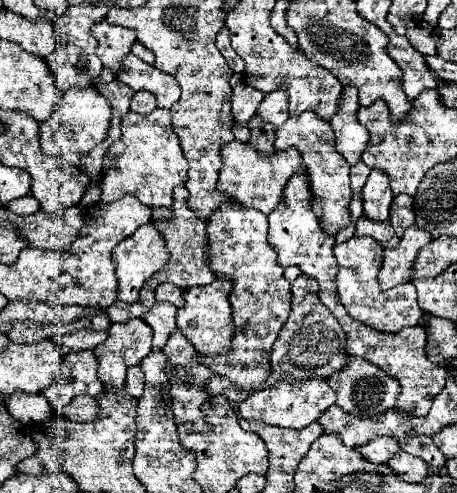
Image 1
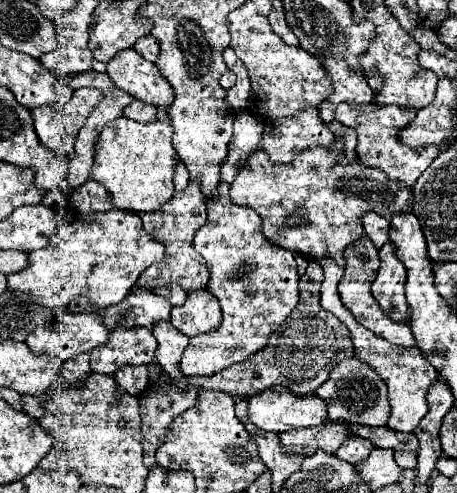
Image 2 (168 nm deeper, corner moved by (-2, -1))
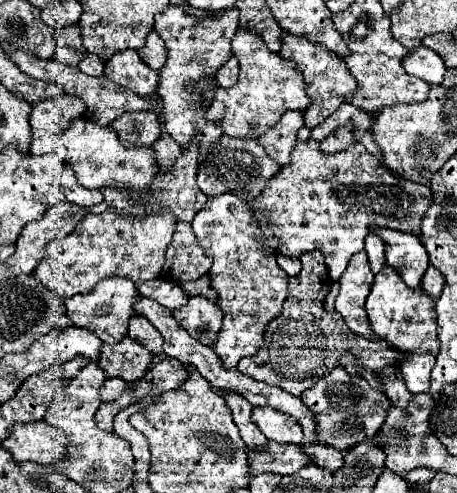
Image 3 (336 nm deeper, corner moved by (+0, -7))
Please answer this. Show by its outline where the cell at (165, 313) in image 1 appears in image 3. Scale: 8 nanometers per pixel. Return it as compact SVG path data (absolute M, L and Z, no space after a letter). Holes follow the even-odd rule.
M122 277L102 279L94 291L66 299L66 315L72 321L72 325L92 331L106 345L114 345L126 335L128 323L136 315L134 303L138 299L142 299L142 295L138 295L138 289L134 287L134 283L130 279L122 279Z

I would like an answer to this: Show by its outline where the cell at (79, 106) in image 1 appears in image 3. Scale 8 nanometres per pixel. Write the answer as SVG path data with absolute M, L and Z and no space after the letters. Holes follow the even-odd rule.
M62 95L62 97L46 99L32 105L30 153L34 155L60 153L62 131L66 131L66 125L72 123L76 117L82 117L84 111L86 111L86 105L82 103L82 99L72 97L72 95Z

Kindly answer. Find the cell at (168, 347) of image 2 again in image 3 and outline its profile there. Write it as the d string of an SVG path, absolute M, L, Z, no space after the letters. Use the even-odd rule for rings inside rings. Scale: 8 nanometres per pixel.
M132 317L130 319L130 327L128 327L128 335L132 339L136 339L140 345L144 345L150 353L158 355L164 349L164 339L162 335L158 335L156 327L146 321L144 317Z

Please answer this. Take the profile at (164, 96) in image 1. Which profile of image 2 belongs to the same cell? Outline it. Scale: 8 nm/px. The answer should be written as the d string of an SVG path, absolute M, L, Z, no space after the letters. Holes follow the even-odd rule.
M124 49L114 55L114 59L108 61L110 79L128 95L134 99L140 99L150 105L168 105L172 99L172 87L154 63L144 61L142 55L138 55L134 49Z

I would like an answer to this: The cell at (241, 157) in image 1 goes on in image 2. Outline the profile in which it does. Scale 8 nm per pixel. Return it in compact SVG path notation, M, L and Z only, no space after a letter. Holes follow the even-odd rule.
M340 133L334 137L334 145L312 147L290 165L270 163L266 153L258 149L230 185L230 199L260 215L262 233L272 245L302 255L312 253L316 259L330 255L344 267L344 249L362 237L364 213L374 211L390 219L394 213L412 211L412 187L388 179L384 171L366 167L362 161L346 161L344 137ZM290 217L302 217L310 223L288 227Z

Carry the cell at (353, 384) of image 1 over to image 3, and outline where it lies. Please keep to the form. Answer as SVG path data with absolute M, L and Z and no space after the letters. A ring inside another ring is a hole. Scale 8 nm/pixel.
M336 367L326 373L314 387L304 391L300 399L314 411L318 423L318 437L326 445L334 445L344 451L344 447L358 445L370 435L382 429L386 419L386 409L390 409L390 401L380 395L380 391L372 389L366 379L360 375L350 375L344 367Z

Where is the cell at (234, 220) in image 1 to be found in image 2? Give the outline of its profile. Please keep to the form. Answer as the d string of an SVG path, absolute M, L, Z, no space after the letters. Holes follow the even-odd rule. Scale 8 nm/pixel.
M220 183L206 201L208 219L194 235L194 249L206 259L210 281L206 289L218 297L222 307L222 323L216 331L196 335L182 353L180 373L212 375L232 363L246 361L252 353L268 343L268 335L286 321L298 303L298 271L294 253L270 245L262 235L260 217L254 209L238 207L230 201L228 183Z

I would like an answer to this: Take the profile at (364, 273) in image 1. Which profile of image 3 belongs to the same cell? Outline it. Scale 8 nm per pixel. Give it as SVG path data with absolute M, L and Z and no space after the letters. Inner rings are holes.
M358 251L342 279L340 279L340 293L336 297L336 311L342 315L342 319L346 321L348 329L364 339L370 339L370 341L376 341L378 337L372 335L370 331L370 323L368 323L368 315L366 315L366 295L370 293L370 287L372 287L372 279L374 279L374 273L370 271L370 265L368 265L368 259L366 259L366 253L364 251Z

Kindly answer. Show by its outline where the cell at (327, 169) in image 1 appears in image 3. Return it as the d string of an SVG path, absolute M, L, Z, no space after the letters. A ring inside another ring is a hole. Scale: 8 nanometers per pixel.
M288 111L274 127L270 127L264 135L258 137L258 143L264 147L270 159L284 167L286 163L290 163L291 152L294 151L294 143L302 127L302 111Z

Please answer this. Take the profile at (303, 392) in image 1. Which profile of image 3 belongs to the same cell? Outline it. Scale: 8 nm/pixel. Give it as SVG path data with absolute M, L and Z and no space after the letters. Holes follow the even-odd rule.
M254 407L252 421L272 441L302 443L302 427L274 407Z

